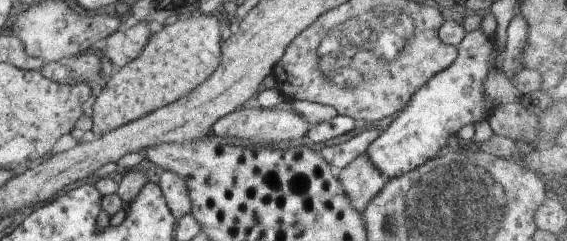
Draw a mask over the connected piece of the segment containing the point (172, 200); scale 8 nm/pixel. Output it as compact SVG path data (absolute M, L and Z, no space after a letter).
M158 170L155 172L155 180L161 189L167 208L175 220L190 212L190 198L186 182L178 177L178 174Z

